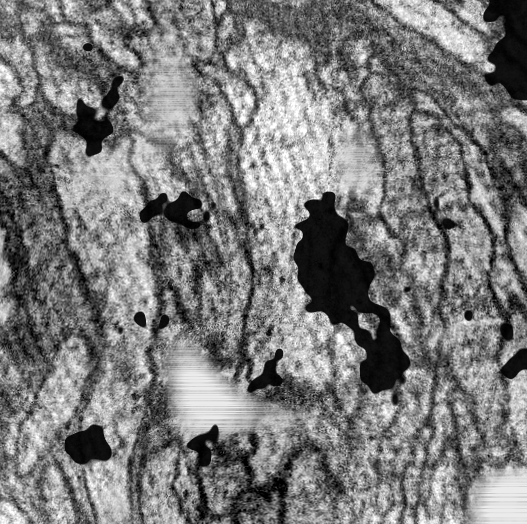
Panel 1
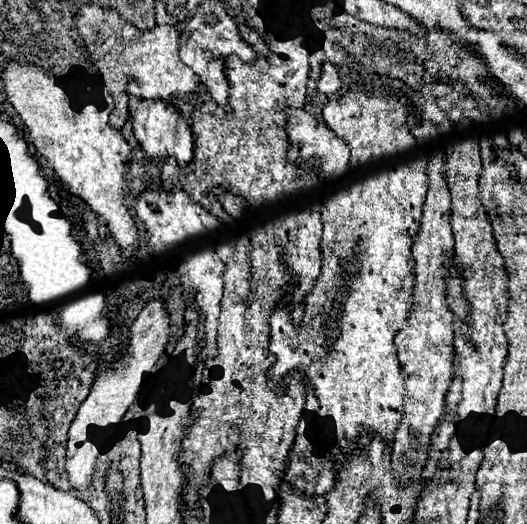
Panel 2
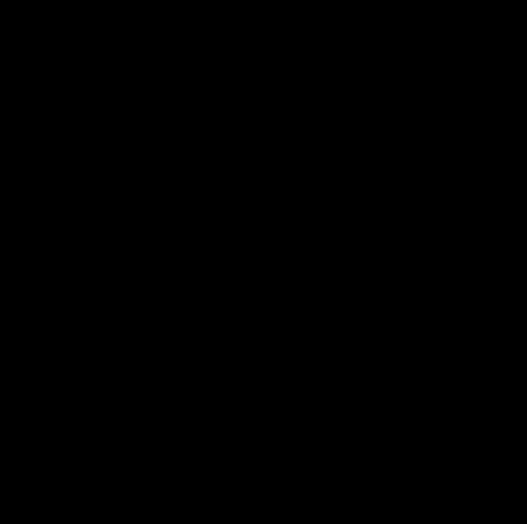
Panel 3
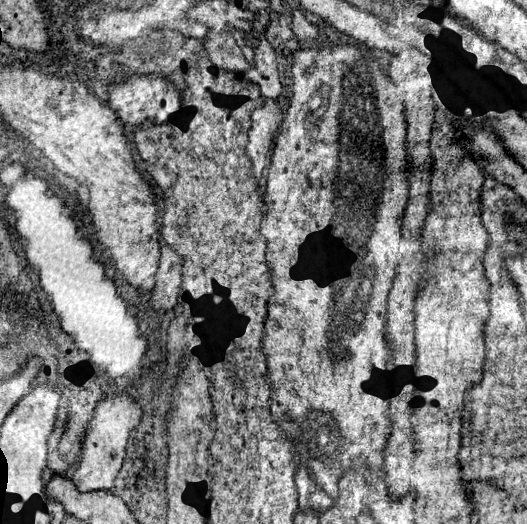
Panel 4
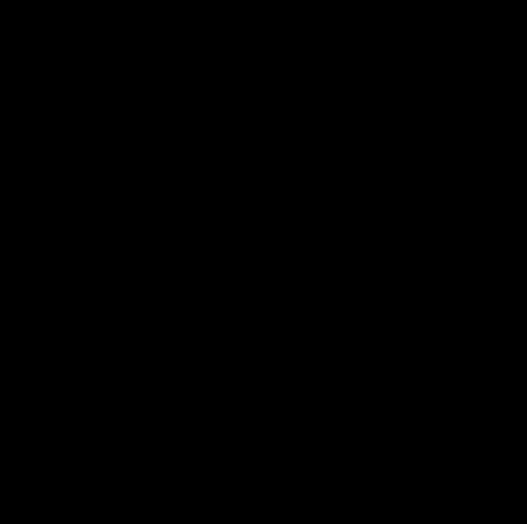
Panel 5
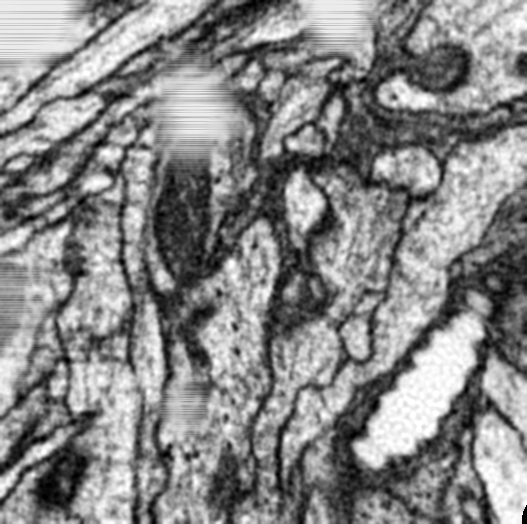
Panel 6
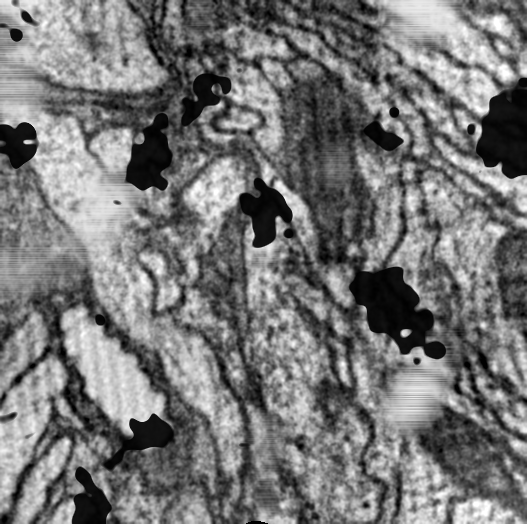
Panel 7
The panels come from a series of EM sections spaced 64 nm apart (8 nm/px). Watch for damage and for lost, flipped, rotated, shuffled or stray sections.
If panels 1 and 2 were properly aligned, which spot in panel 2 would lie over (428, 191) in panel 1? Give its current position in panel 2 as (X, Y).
(496, 217)

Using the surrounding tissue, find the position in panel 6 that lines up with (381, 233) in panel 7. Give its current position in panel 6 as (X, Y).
(142, 253)

